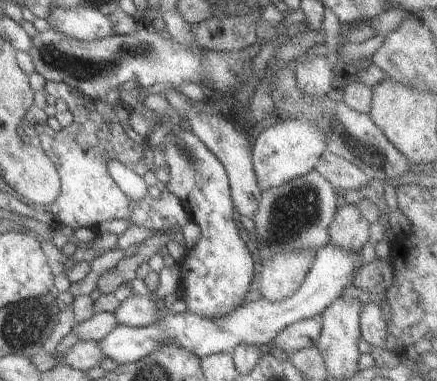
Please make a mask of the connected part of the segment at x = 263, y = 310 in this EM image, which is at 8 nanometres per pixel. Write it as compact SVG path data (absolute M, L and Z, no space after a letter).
M327 243L315 251L303 282L300 282L291 296L283 300L269 302L259 297L253 302L240 304L219 318L207 318L187 311L175 314L166 312L158 321L144 327L117 325L95 342L104 358L118 363L130 363L147 357L157 351L162 343L176 344L199 358L213 353L229 353L238 344L259 347L268 343L289 323L320 315L326 306L339 297L346 286L351 285L351 280L359 268L358 262L359 251L348 251Z

